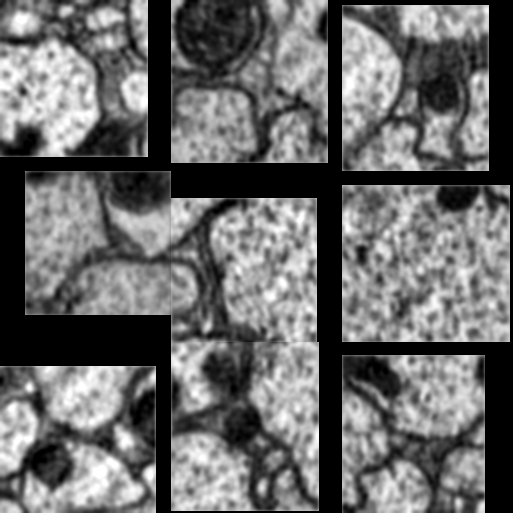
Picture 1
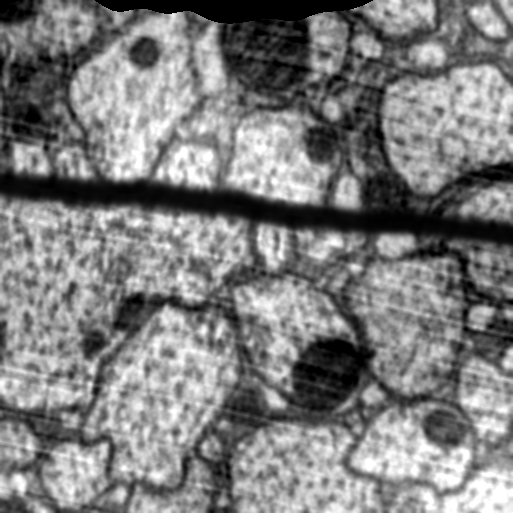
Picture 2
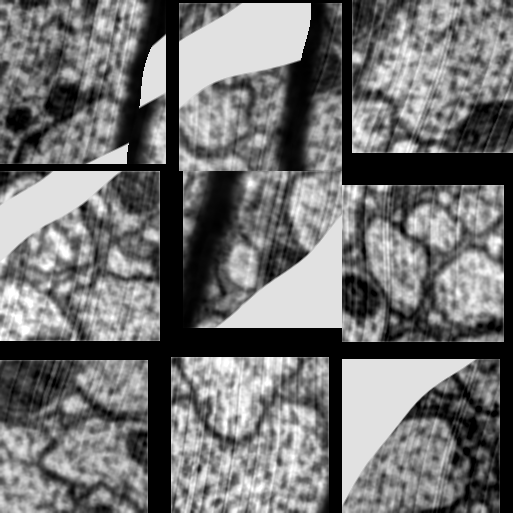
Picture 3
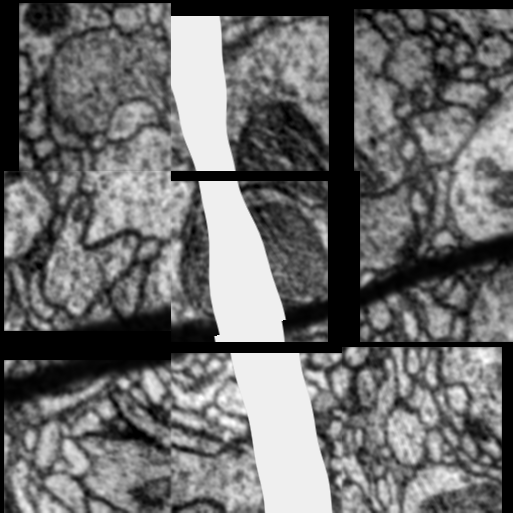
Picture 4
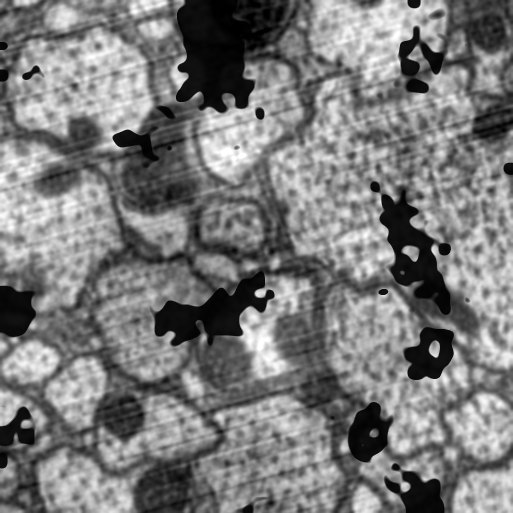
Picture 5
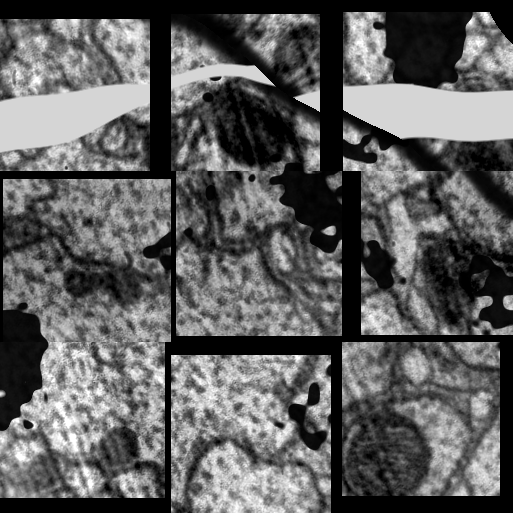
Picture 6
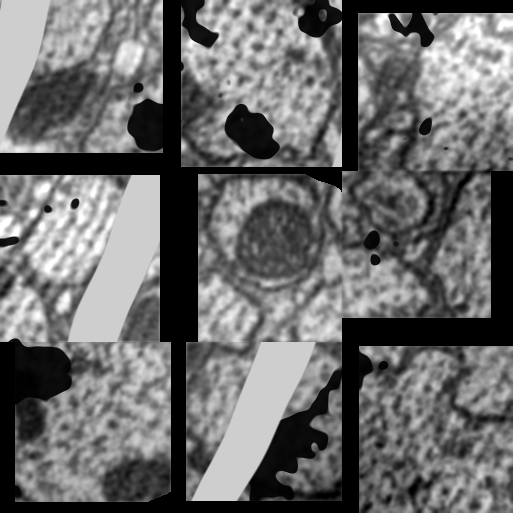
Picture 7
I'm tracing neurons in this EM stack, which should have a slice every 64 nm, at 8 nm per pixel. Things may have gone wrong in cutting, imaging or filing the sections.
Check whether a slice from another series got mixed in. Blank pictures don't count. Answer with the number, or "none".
4

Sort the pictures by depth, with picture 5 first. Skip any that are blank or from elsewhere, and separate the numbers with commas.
5, 1, 7, 6, 3, 2

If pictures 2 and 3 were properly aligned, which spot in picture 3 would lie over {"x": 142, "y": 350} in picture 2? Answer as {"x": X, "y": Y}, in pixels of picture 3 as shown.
{"x": 71, "y": 134}

